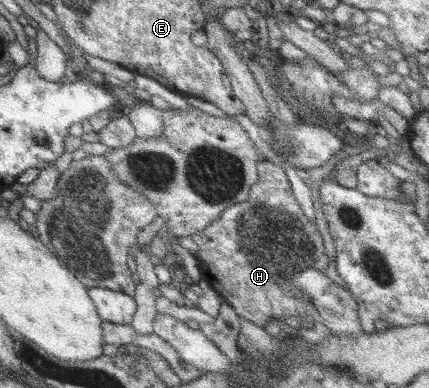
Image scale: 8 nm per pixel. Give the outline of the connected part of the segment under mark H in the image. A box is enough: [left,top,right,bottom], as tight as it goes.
[192,159,364,337]

